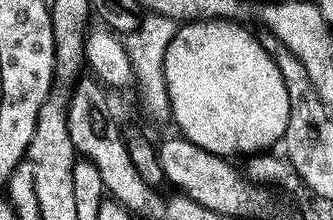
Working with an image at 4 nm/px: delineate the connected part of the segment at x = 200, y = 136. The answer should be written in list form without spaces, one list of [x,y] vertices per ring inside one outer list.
[[[203,21],[180,27],[166,52],[165,77],[172,118],[184,140],[210,151],[216,157],[235,158],[235,153],[260,155],[283,142],[290,123],[290,95],[282,71],[264,50],[264,42],[243,24],[234,21]]]

